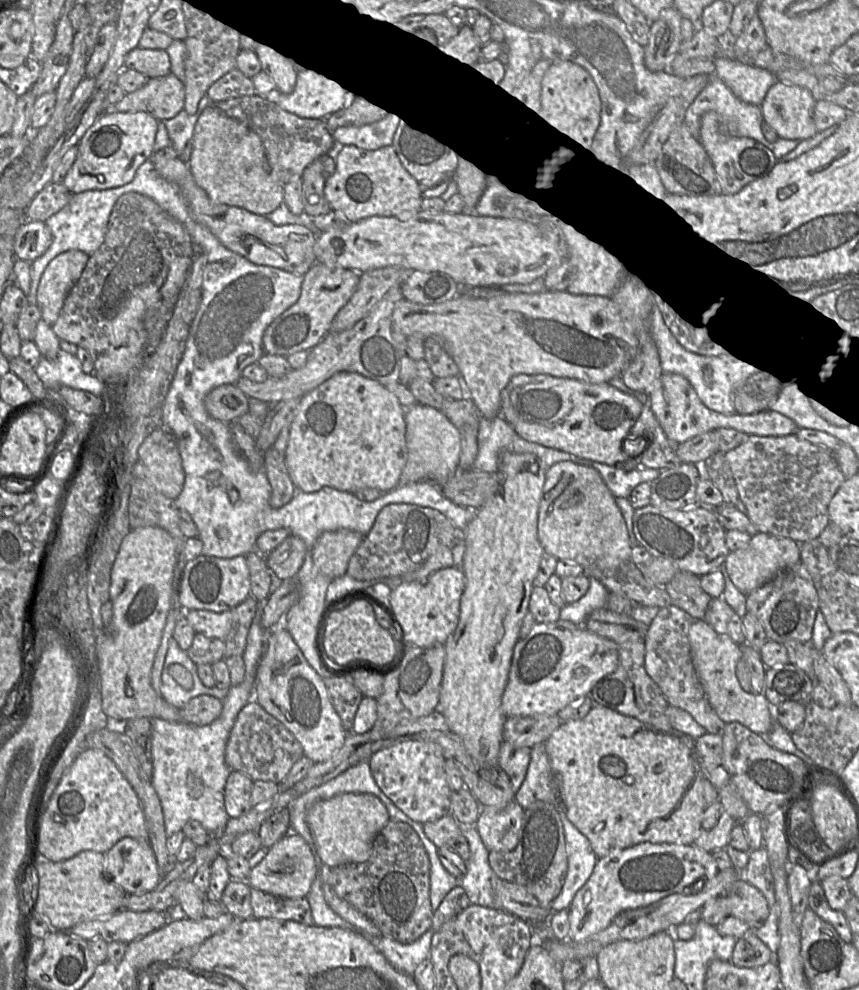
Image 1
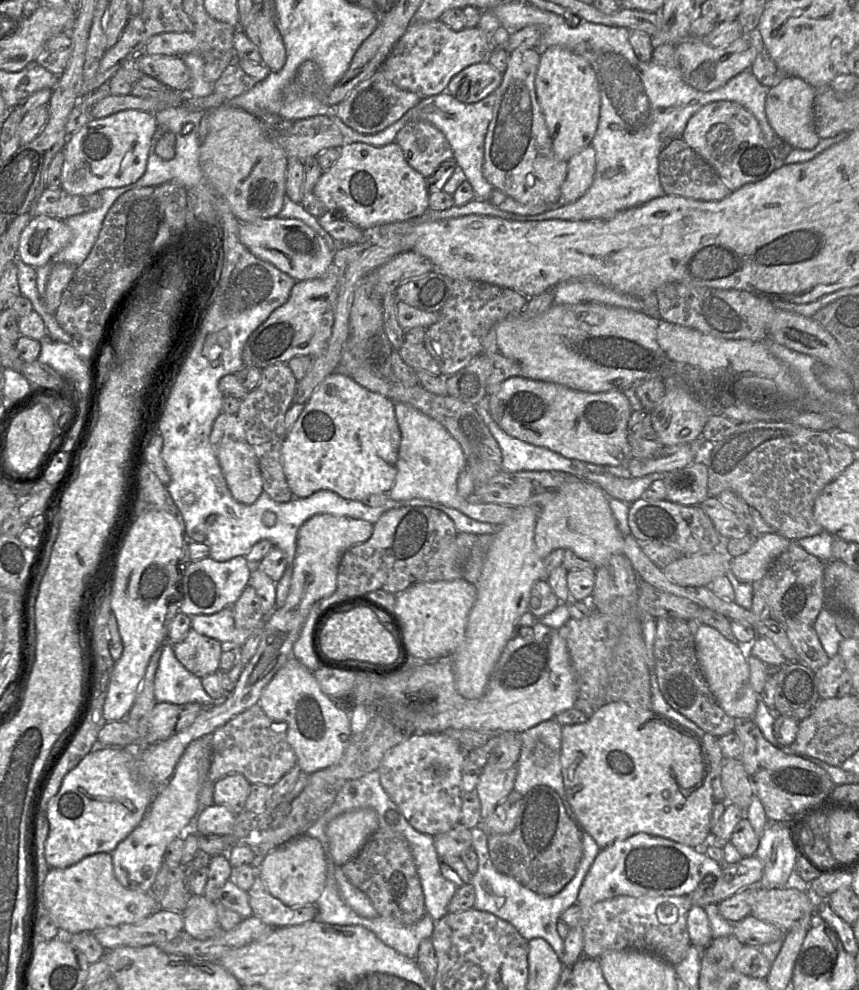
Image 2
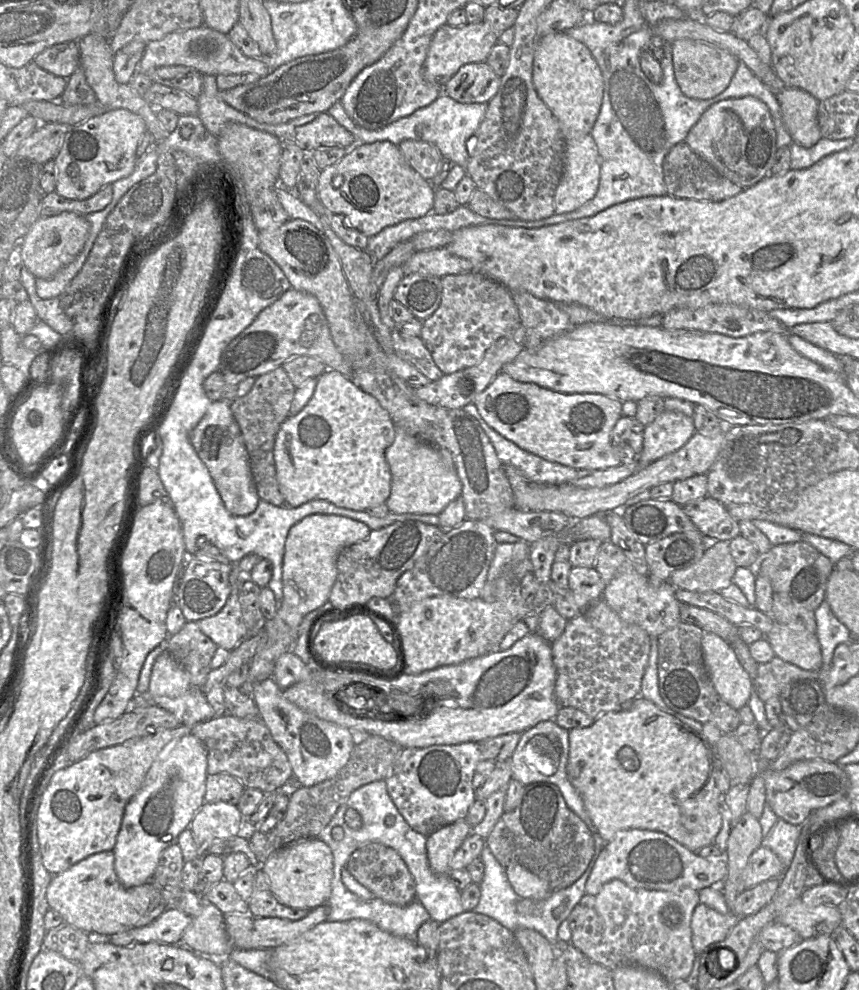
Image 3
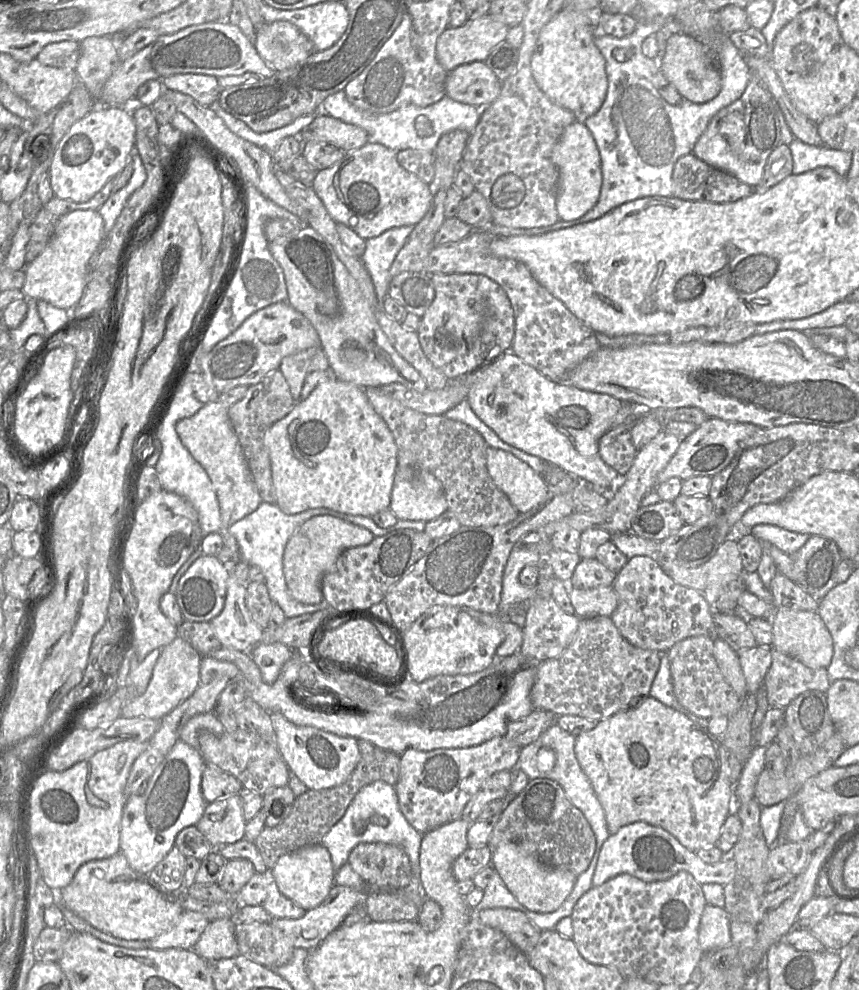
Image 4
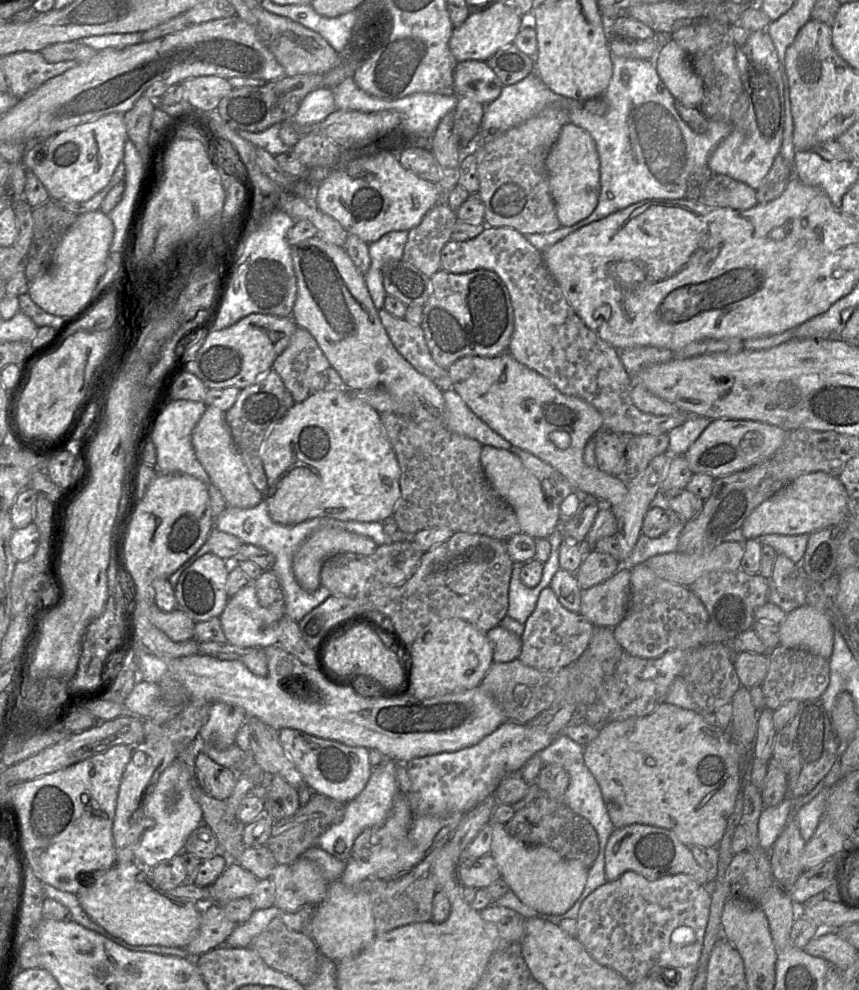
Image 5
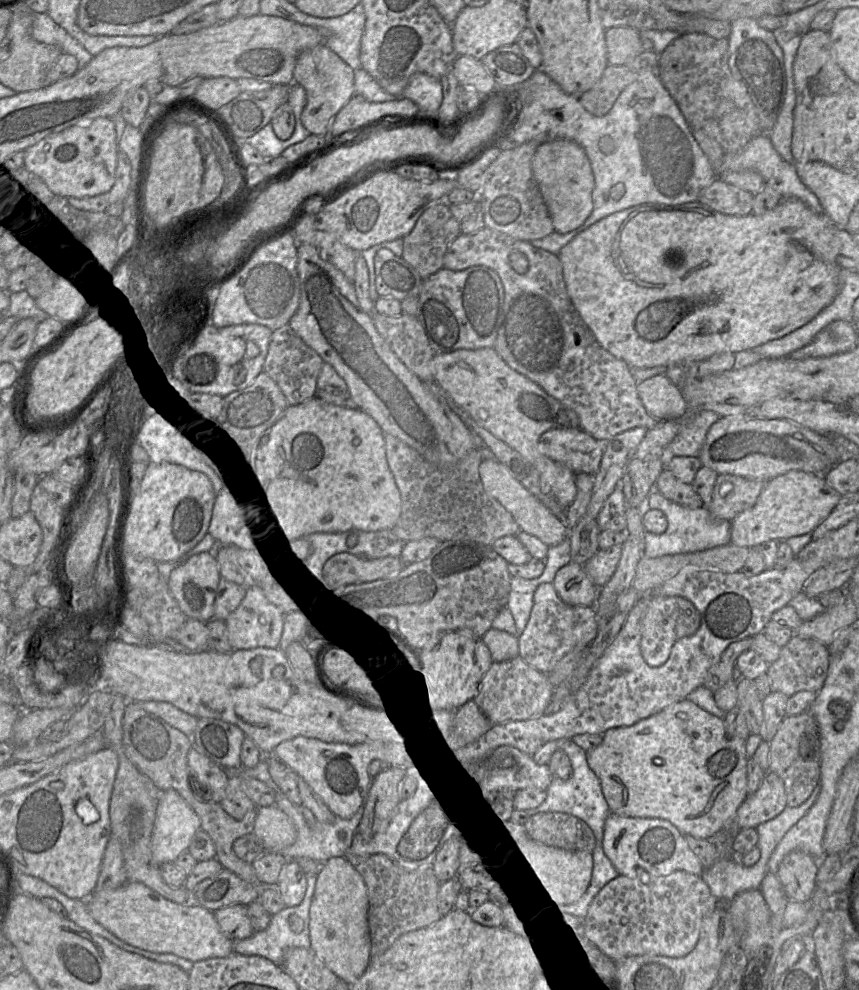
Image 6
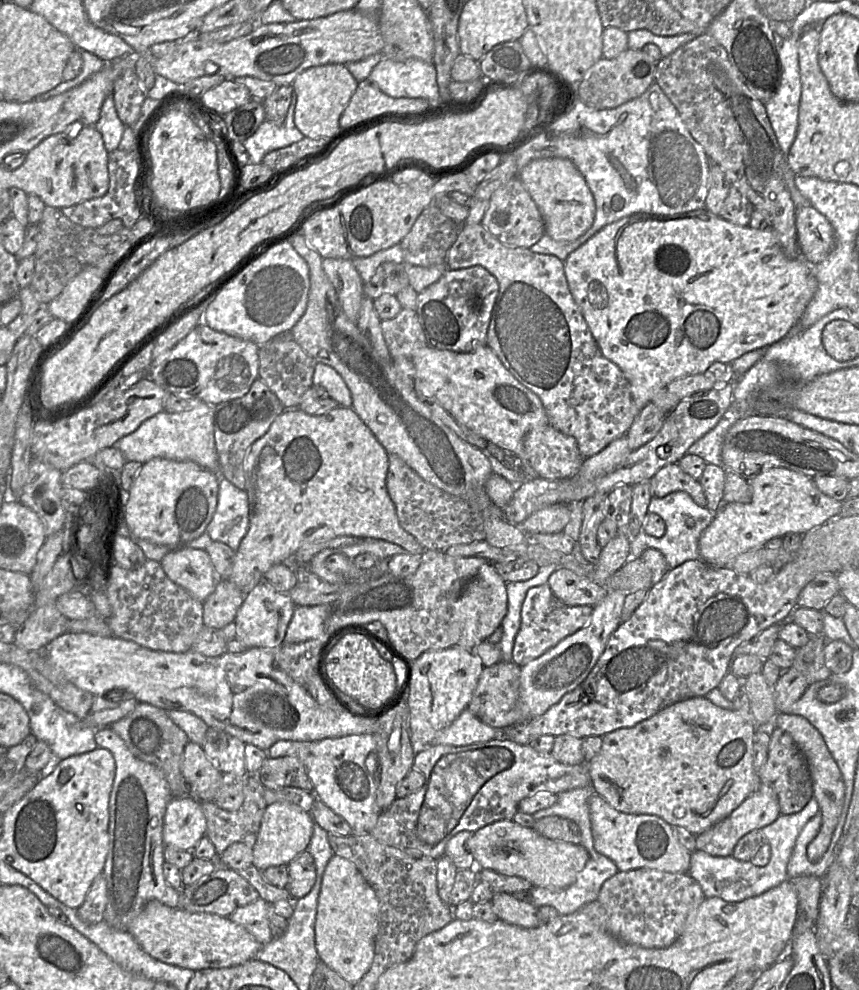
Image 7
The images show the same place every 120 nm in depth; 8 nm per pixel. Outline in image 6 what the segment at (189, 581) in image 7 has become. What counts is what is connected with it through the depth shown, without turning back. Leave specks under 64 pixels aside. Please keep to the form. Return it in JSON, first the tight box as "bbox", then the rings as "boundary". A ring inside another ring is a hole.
{"bbox":[168,551,220,622],"boundary":[[[205,551],[191,556],[185,563],[172,570],[168,585],[171,594],[187,618],[208,622],[214,618],[214,603],[220,579],[215,551]]]}

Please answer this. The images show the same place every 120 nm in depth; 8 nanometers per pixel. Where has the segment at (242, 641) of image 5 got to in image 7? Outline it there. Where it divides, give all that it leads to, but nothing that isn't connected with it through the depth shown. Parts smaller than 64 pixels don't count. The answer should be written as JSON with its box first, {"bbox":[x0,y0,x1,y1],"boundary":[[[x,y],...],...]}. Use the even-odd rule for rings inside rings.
{"bbox":[234,581,296,650],"boundary":[[[264,581],[245,594],[244,601],[238,609],[234,622],[247,649],[278,650],[284,644],[286,631],[295,608],[296,605],[288,593],[277,592],[272,585]]]}

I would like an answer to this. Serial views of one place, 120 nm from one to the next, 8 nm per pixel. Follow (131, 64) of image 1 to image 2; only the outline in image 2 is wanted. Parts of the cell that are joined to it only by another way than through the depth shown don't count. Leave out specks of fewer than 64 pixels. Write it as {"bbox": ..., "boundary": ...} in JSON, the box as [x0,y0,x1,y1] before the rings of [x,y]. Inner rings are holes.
{"bbox":[135,52,191,91],"boundary":[[[139,52],[135,65],[145,75],[155,78],[174,91],[188,91],[191,75],[181,56]]]}

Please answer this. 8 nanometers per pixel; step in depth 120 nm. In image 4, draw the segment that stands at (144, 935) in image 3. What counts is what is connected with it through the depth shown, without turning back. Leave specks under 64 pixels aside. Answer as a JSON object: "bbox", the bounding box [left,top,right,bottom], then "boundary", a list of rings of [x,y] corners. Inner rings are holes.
{"bbox":[149,911,210,949],"boundary":[[[183,911],[169,931],[149,940],[152,949],[192,949],[210,921],[201,913]]]}

